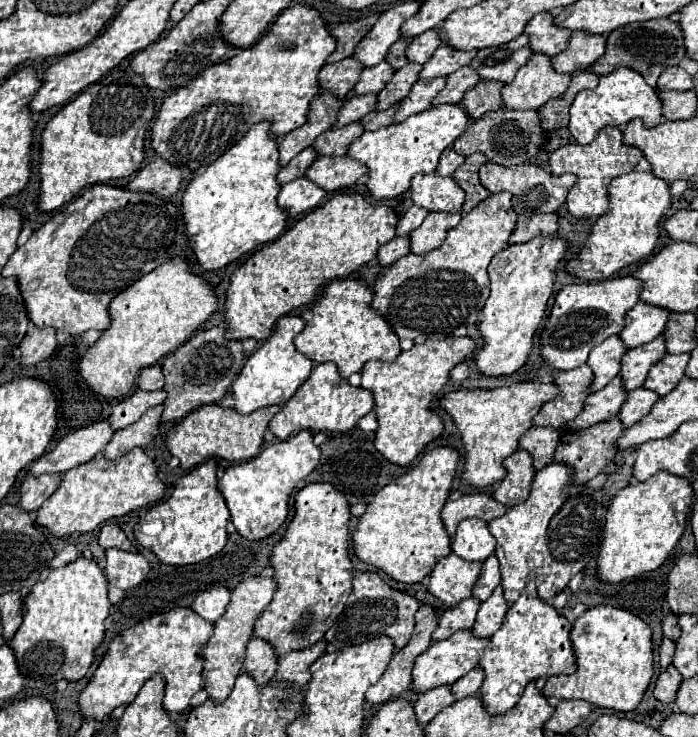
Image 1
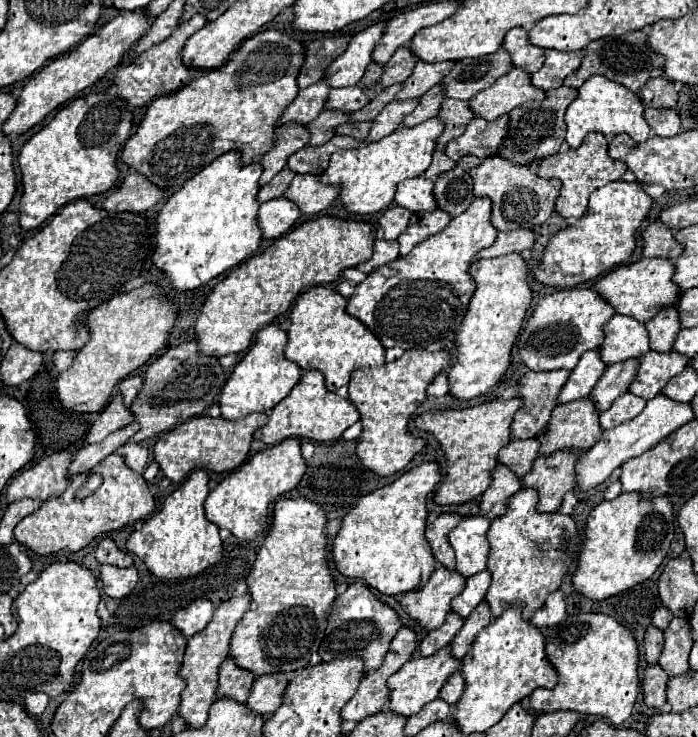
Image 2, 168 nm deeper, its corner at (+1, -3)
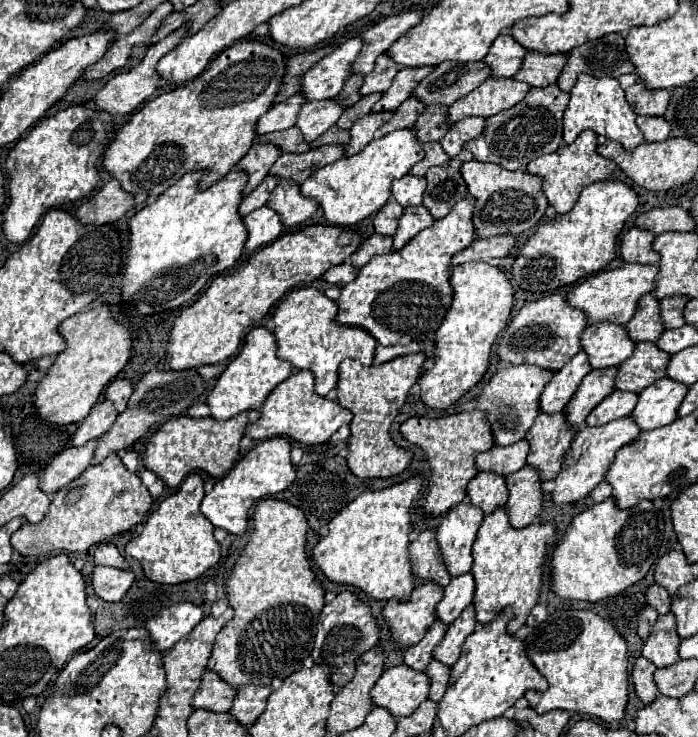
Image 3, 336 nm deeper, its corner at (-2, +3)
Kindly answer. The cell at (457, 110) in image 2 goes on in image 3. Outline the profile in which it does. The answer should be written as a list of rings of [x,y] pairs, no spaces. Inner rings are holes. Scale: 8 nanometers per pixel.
[[[427,106],[425,112],[415,122],[415,132],[421,142],[439,142],[451,124],[445,122],[447,106]]]

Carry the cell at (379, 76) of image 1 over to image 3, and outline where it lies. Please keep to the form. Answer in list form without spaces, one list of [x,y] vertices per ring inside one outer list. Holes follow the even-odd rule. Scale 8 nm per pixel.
[[[335,100],[309,102],[309,104],[301,106],[295,126],[301,130],[305,142],[313,142],[327,128],[331,128],[339,120],[341,114],[343,114],[343,108],[339,104],[335,104]]]

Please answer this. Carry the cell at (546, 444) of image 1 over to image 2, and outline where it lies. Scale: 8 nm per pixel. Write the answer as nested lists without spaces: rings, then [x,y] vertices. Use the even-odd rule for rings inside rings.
[[[514,438],[508,446],[504,446],[498,452],[498,462],[506,464],[518,476],[526,476],[532,470],[534,458],[538,458],[538,440],[536,438],[526,438],[526,440]]]

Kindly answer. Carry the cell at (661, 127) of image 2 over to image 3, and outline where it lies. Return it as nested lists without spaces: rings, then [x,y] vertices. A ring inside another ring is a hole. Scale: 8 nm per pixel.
[[[637,116],[637,126],[643,132],[645,142],[663,142],[669,136],[669,124],[657,116]]]

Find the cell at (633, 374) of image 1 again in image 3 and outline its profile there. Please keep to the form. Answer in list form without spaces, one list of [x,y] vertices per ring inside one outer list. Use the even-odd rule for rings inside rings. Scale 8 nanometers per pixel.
[[[603,368],[603,370],[591,370],[579,384],[577,392],[569,400],[565,408],[565,416],[571,428],[581,428],[585,424],[585,418],[589,416],[591,408],[601,402],[605,396],[609,396],[613,388],[613,378],[617,374],[617,368]]]

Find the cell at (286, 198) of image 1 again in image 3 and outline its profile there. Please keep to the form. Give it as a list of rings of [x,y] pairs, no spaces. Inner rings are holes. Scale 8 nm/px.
[[[267,206],[245,216],[243,224],[247,228],[247,242],[245,242],[247,252],[253,252],[265,244],[271,244],[283,232],[283,224],[281,224],[279,214]]]

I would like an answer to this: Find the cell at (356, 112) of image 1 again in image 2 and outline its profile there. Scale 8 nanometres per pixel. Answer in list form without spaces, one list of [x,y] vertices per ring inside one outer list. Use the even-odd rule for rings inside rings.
[[[326,110],[322,112],[314,122],[308,124],[308,130],[312,134],[310,138],[310,146],[318,146],[318,144],[324,144],[326,140],[330,140],[334,136],[334,130],[336,126],[344,124],[350,120],[350,114],[342,114],[340,110]]]

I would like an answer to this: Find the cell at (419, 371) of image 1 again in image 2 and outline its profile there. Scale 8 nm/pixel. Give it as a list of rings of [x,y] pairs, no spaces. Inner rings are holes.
[[[410,348],[402,358],[388,362],[380,368],[360,368],[352,374],[348,384],[348,398],[360,412],[364,424],[356,454],[362,464],[380,476],[392,476],[408,466],[408,462],[424,448],[424,440],[416,438],[408,430],[408,420],[416,408],[426,400],[426,388],[432,384],[436,374],[444,372],[452,362],[448,350],[426,350]]]

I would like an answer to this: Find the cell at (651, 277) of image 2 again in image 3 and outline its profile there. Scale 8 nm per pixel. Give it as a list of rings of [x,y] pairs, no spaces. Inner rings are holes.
[[[623,264],[621,268],[615,270],[603,270],[581,284],[577,284],[573,290],[567,292],[567,302],[569,306],[585,312],[587,324],[597,324],[597,322],[615,322],[625,326],[629,318],[633,318],[637,302],[643,294],[653,292],[653,280],[657,274],[657,266],[643,266],[643,264]]]

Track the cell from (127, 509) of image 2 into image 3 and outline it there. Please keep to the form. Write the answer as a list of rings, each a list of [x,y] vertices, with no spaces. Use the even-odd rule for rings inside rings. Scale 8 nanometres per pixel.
[[[117,454],[103,460],[103,476],[77,478],[61,488],[53,498],[45,518],[39,524],[23,524],[13,536],[11,546],[21,556],[47,556],[49,552],[85,552],[93,544],[103,544],[117,534],[131,530],[149,514],[153,498],[141,478],[131,474]]]

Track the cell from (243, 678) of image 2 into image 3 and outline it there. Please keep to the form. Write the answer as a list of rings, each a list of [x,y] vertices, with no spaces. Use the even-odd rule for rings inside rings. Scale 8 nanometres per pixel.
[[[205,670],[201,688],[197,690],[197,696],[193,696],[193,708],[205,708],[209,712],[227,712],[235,698],[235,688],[225,684],[215,672]]]

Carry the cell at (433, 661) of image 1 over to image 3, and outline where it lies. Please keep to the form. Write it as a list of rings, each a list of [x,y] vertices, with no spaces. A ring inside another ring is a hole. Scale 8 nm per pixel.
[[[405,664],[389,668],[371,688],[371,702],[389,710],[393,716],[409,716],[427,700],[429,680],[425,672],[415,672]]]

